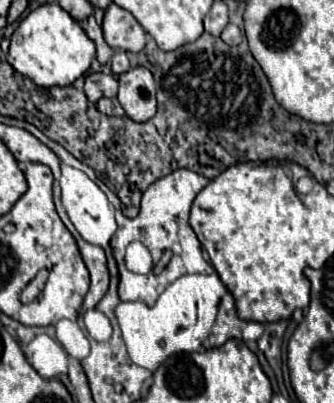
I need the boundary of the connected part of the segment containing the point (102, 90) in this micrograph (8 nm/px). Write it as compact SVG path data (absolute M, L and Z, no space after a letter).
M93 72L85 78L85 94L91 102L97 102L99 98L117 96L117 78L113 74Z

